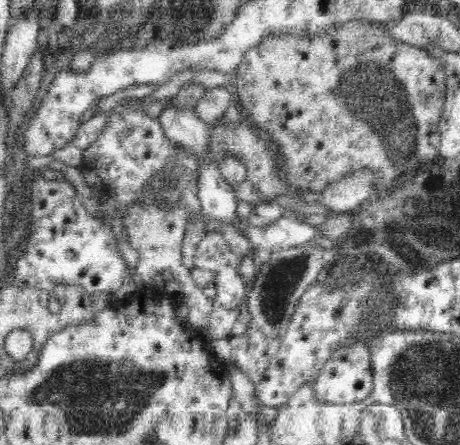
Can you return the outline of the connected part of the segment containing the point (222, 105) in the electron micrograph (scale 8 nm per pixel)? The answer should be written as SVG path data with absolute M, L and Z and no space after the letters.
M226 85L205 89L205 93L194 108L195 113L206 124L214 124L218 118L222 118L233 100L234 94Z

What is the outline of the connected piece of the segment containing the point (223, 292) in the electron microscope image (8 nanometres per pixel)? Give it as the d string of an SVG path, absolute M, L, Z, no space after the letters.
M209 232L198 243L194 266L214 272L216 296L214 302L224 308L243 308L249 284L238 274L240 260L230 251L224 236Z

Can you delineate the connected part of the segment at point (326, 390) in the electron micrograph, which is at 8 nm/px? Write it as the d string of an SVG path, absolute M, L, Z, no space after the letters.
M358 341L352 346L339 348L322 367L315 381L315 396L325 404L361 403L370 397L373 388L373 370L370 360L369 345Z

